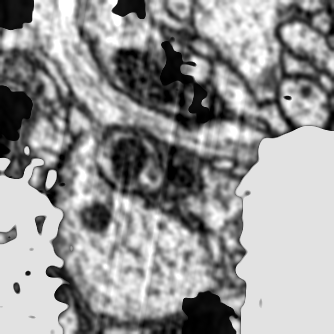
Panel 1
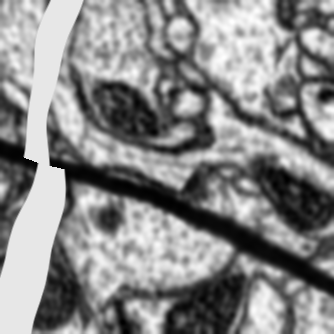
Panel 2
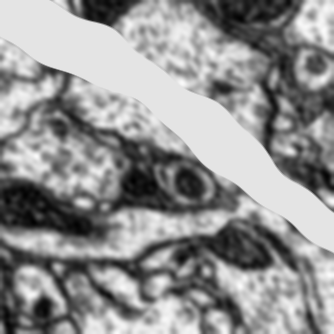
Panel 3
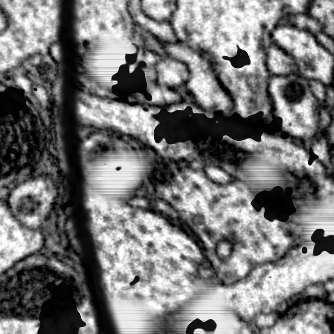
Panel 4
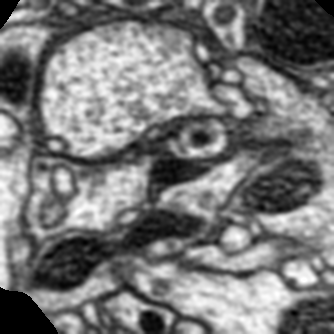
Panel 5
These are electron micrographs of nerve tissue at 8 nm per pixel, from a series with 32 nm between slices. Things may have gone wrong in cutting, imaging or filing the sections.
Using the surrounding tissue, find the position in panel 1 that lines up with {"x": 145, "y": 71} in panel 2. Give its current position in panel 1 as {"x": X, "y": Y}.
{"x": 151, "y": 37}

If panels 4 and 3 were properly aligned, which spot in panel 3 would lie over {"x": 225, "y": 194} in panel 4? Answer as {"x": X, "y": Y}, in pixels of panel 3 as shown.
{"x": 75, "y": 185}

